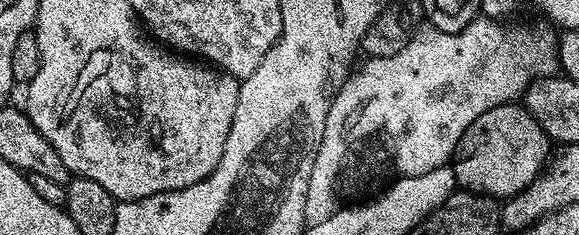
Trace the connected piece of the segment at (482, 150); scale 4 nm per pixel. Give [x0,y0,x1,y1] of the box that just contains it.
[453,102,551,197]

